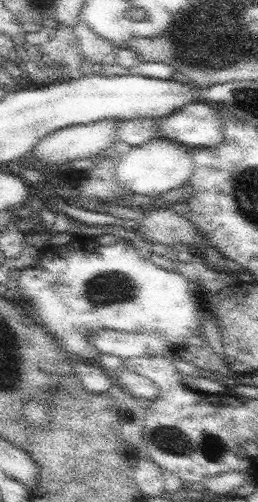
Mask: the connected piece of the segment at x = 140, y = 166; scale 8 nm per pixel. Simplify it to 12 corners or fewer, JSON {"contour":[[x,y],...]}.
{"contour":[[158,138],[120,155],[114,180],[140,196],[184,187],[188,146]]}

